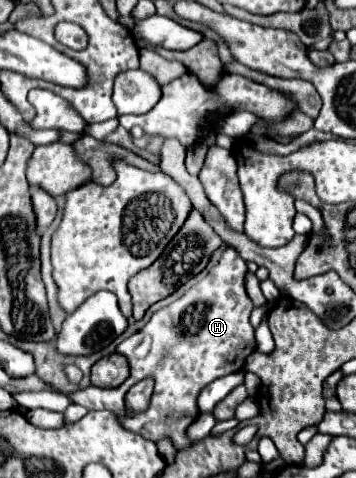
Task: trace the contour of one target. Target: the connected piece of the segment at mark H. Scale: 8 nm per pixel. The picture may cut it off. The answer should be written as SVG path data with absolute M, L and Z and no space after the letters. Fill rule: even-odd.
M227 244L221 260L205 274L205 278L191 286L179 300L155 312L139 332L117 346L117 352L127 358L131 368L131 376L121 386L111 390L89 386L73 392L69 398L87 410L113 412L119 424L147 440L169 436L177 450L189 446L185 430L197 418L197 396L203 386L215 378L243 370L245 358L255 350L255 330L249 324L255 306L243 288L245 272L245 260L231 244ZM147 376L155 378L151 404L143 412L131 412L125 404L125 394L133 384Z

